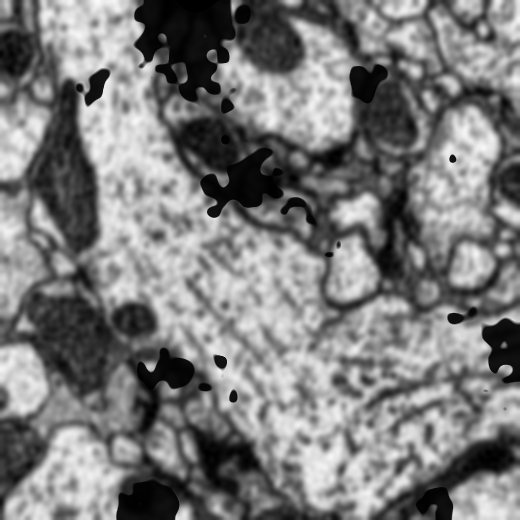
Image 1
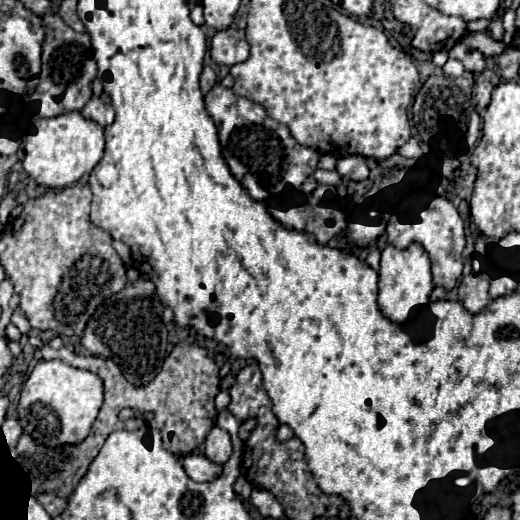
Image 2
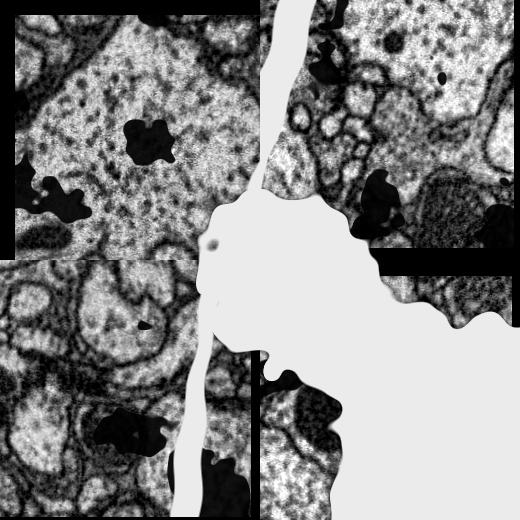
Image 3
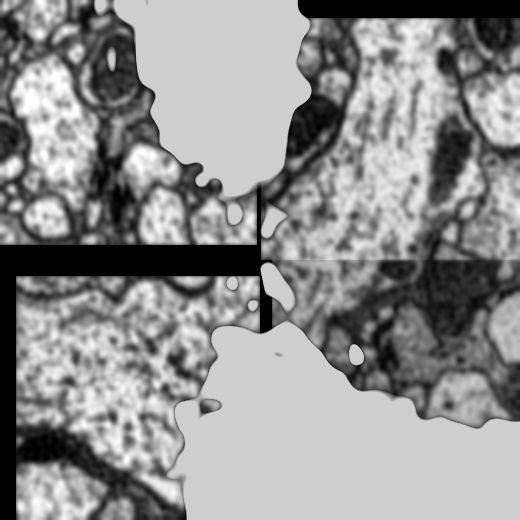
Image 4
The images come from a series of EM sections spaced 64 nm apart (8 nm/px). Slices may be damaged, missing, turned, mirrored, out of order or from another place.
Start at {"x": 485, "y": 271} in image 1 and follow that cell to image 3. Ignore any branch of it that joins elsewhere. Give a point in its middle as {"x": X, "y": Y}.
{"x": 29, "y": 299}

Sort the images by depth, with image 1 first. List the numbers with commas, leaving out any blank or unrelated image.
1, 4, 2, 3

